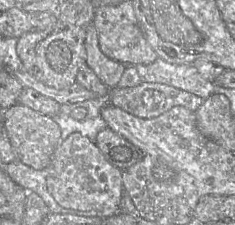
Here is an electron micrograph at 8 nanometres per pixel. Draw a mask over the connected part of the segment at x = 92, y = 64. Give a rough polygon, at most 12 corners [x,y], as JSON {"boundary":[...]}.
{"boundary":[[93,23],[85,26],[86,65],[110,89],[126,65],[100,49]]}

